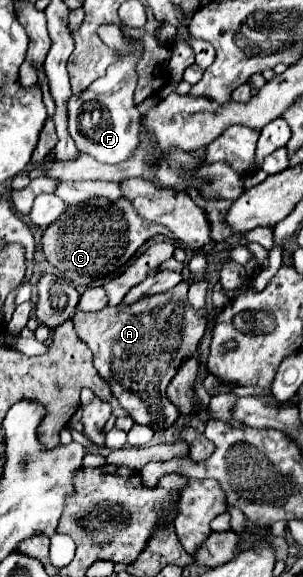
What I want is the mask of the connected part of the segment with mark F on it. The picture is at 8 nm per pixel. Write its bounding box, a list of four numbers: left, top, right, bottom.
[67,24,141,164]

